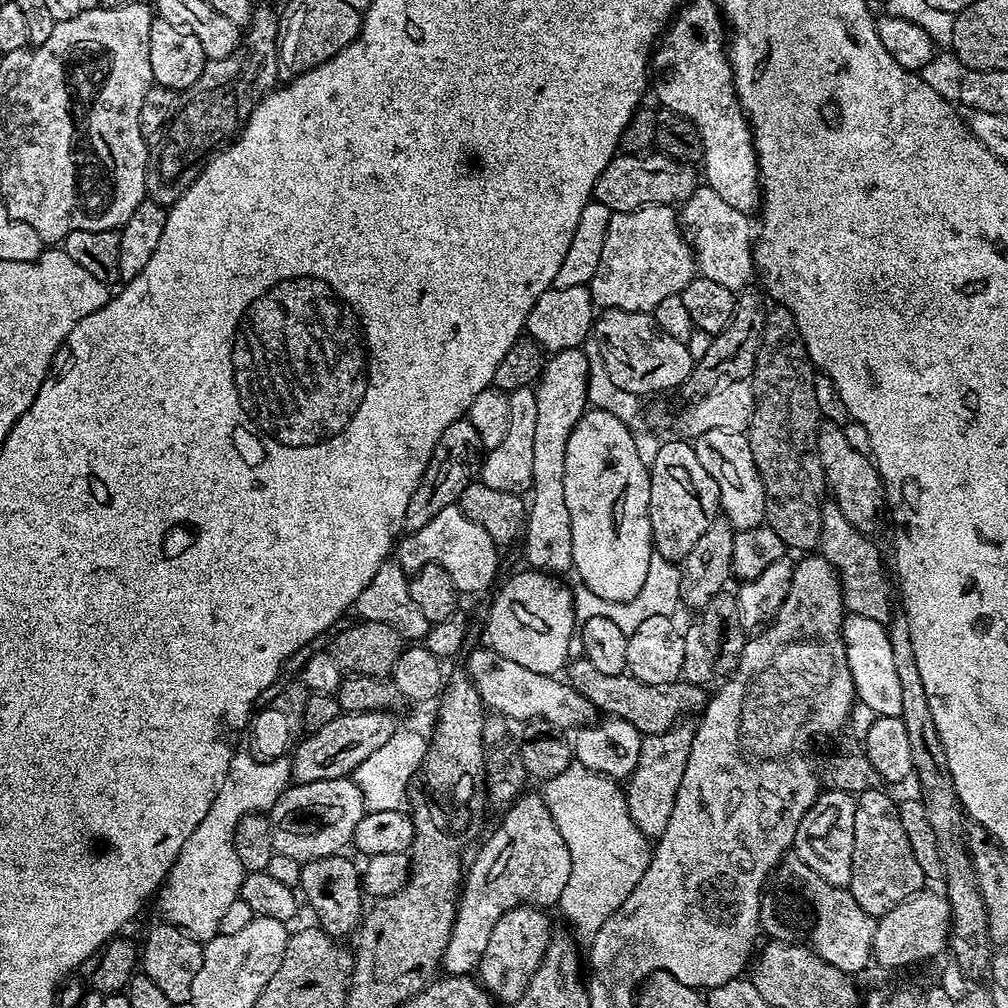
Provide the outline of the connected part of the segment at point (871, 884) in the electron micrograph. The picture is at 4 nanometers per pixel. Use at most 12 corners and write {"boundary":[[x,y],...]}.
{"boundary":[[855,797],[850,891],[882,917],[926,878],[900,805]]}

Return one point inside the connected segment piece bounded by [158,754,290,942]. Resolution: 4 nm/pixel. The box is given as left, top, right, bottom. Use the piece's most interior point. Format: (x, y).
(206, 876)

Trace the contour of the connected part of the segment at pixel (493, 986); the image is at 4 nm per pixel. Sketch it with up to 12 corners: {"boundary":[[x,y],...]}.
{"boundary":[[547,911],[498,918],[478,979],[511,1006],[530,986],[554,935]]}

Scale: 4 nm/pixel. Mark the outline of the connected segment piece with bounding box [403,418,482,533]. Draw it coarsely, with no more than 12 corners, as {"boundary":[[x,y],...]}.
{"boundary":[[466,418],[450,422],[406,506],[422,530],[459,501],[482,463]]}

